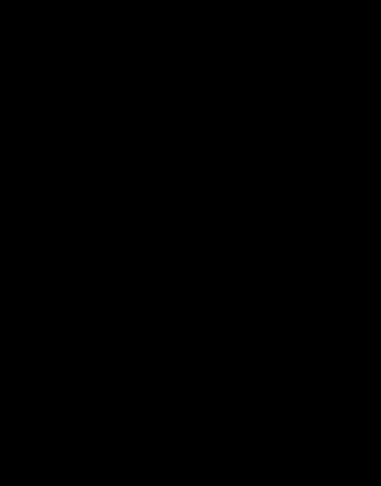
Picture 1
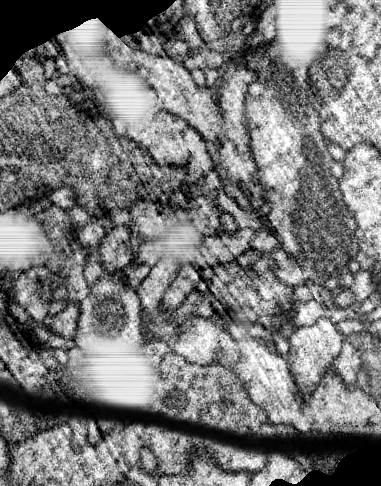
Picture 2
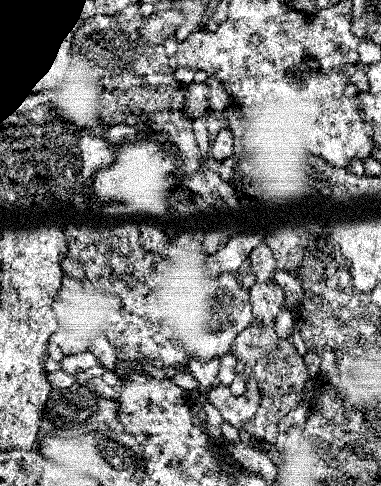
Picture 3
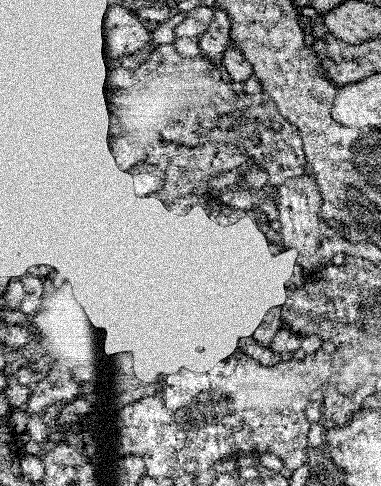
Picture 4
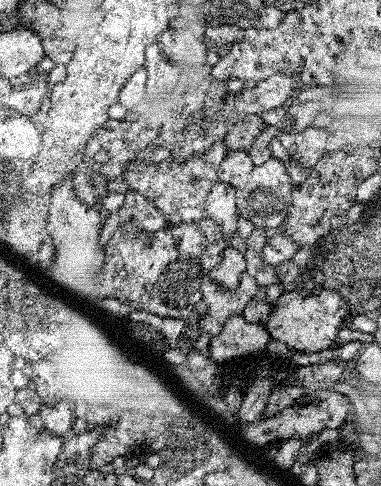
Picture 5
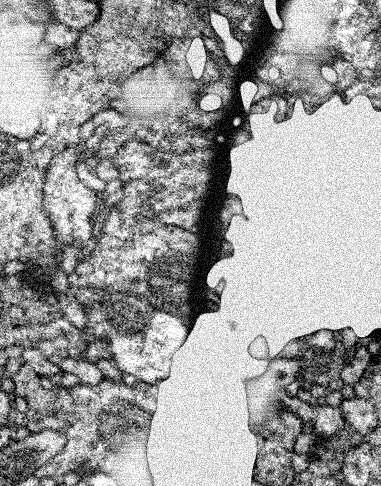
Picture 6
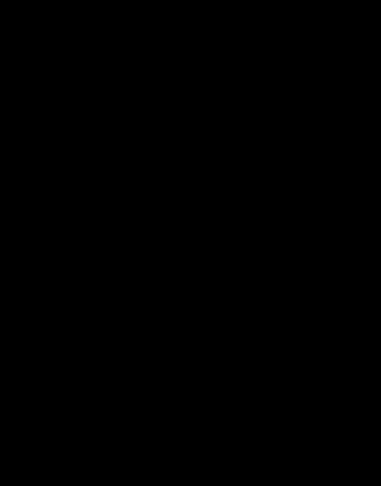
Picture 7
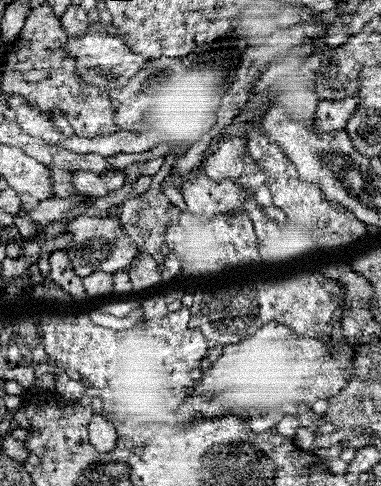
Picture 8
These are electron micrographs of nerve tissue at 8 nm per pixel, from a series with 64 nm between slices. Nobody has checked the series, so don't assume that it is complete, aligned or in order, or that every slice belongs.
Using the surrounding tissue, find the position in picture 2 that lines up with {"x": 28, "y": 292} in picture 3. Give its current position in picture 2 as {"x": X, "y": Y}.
{"x": 153, "y": 447}

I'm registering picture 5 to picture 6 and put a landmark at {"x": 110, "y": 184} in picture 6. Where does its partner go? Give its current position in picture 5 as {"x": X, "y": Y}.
{"x": 116, "y": 194}

